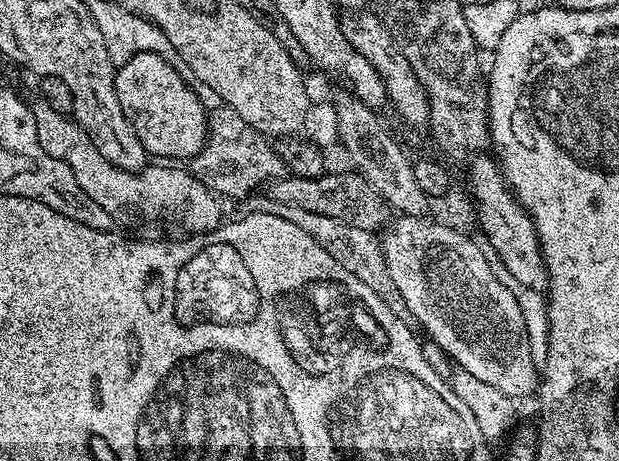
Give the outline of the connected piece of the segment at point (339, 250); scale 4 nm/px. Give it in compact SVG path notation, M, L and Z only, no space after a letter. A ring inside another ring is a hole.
M252 194L246 197L245 204L247 204L245 206L247 212L273 214L277 218L285 218L285 222L293 222L297 226L301 226L301 230L305 230L305 234L309 234L309 238L313 238L313 242L317 242L321 246L321 250L325 250L325 254L329 254L329 258L333 258L333 262L337 262L337 266L345 266L345 270L349 270L349 274L353 274L353 278L361 278L361 282L365 282L365 286L369 286L369 290L376 292L385 302L385 306L389 306L389 310L393 310L393 314L401 317L408 315L401 294L397 294L397 290L389 278L383 250L374 233L361 230L357 226L349 226L345 222L337 222L337 218L324 218L322 214L312 214L309 210L284 206L281 202L273 202L265 194Z

